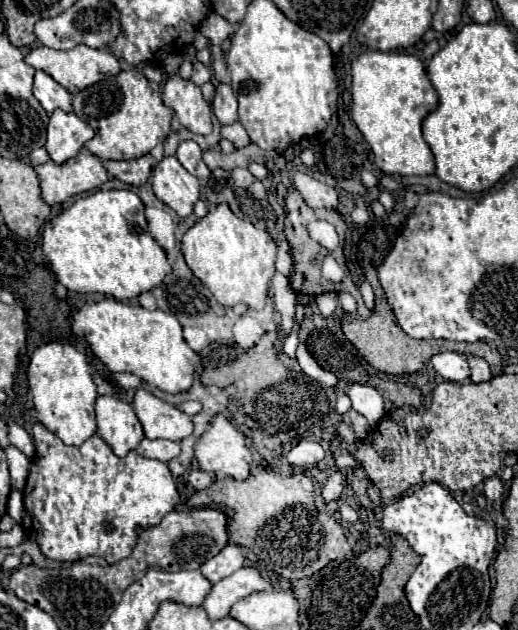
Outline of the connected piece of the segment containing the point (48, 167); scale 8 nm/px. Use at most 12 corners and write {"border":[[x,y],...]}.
{"border":[[86,149],[62,165],[34,169],[42,199],[64,203],[100,187],[108,177]]}

